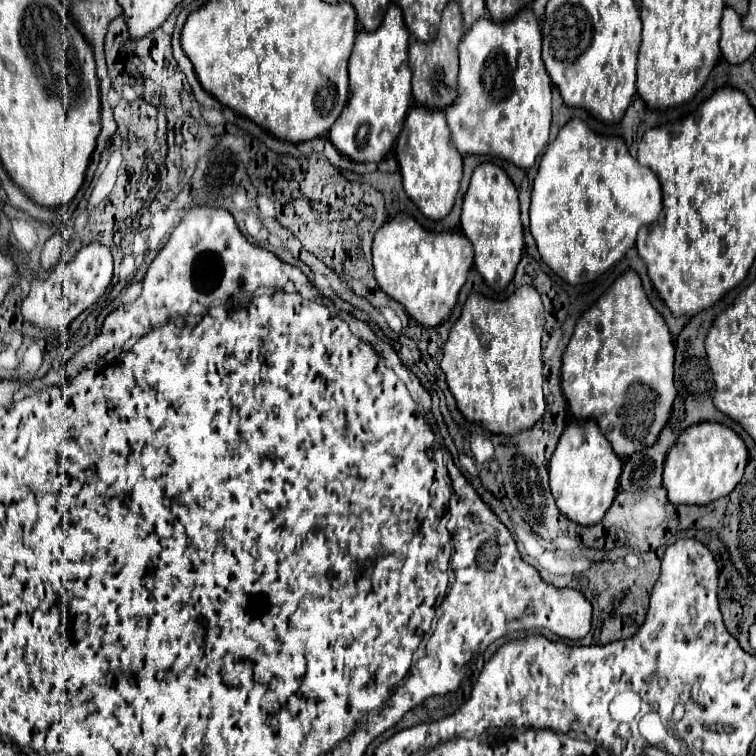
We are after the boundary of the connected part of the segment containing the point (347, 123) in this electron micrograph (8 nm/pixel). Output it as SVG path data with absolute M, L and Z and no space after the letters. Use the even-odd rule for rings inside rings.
M390 5L380 27L374 33L362 31L356 37L348 63L348 101L342 115L336 119L328 133L334 147L352 161L382 161L396 145L396 137L400 135L412 98L408 41L410 33L404 25L398 5Z

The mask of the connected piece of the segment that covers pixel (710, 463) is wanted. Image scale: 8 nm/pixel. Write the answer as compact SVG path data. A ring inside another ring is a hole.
M720 423L688 427L672 445L664 465L664 489L672 505L708 505L734 491L744 475L748 451L738 433Z

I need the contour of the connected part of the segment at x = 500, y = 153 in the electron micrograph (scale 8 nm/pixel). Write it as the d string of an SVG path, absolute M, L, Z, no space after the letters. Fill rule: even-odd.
M530 7L522 9L512 21L494 23L480 19L460 41L460 91L456 101L444 111L452 133L452 143L462 155L496 155L516 167L528 169L548 143L552 123L552 83L540 57L542 35L538 19Z

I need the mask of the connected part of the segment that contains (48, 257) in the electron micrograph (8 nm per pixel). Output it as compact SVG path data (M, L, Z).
M56 233L44 243L40 251L40 271L48 271L50 267L56 267L62 251L64 251L64 237Z

